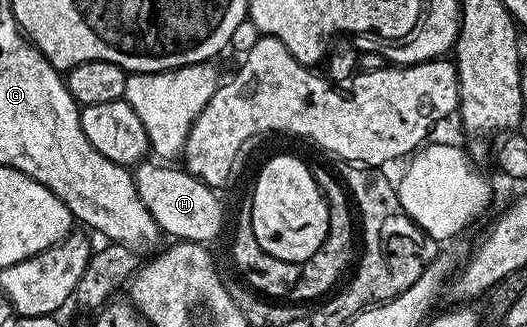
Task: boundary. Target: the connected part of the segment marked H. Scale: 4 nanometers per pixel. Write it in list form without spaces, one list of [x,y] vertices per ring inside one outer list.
[[[143,161],[134,168],[135,184],[137,193],[141,201],[145,201],[145,209],[153,217],[153,221],[159,226],[160,232],[164,236],[172,235],[170,238],[184,243],[210,244],[210,239],[215,239],[223,231],[223,203],[218,199],[216,188],[210,187],[208,183],[203,182],[197,175],[191,175],[186,169],[179,171],[175,165],[164,165],[162,162]]]

